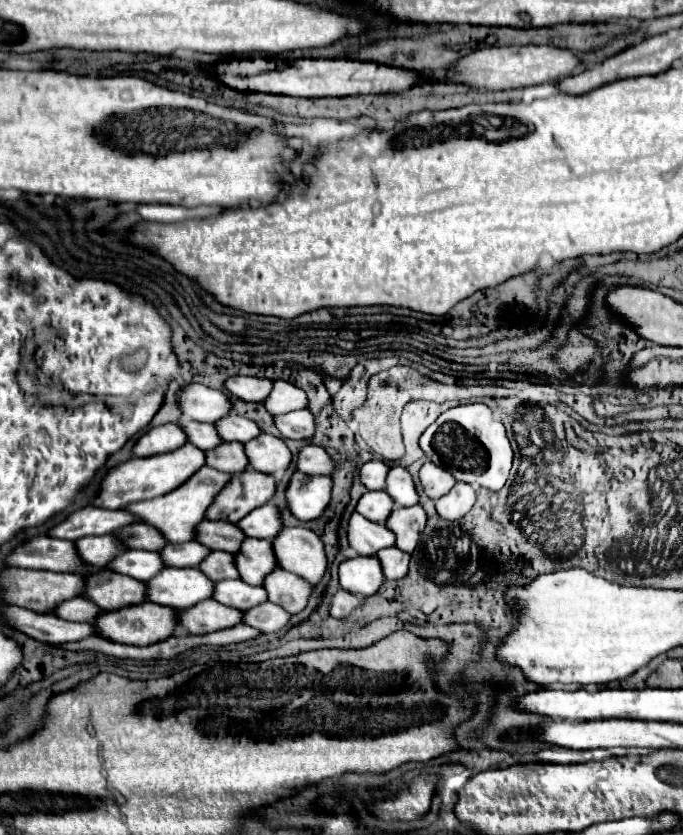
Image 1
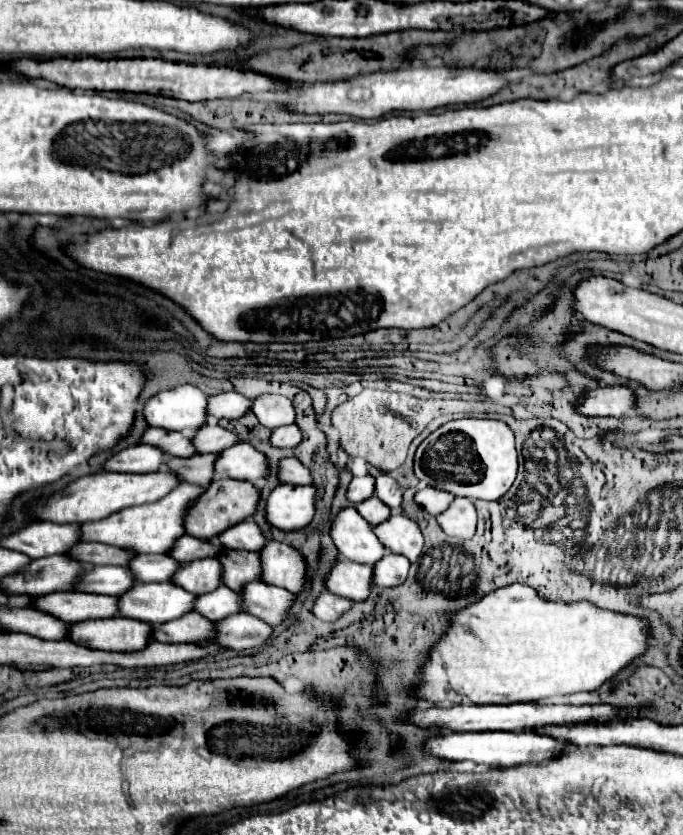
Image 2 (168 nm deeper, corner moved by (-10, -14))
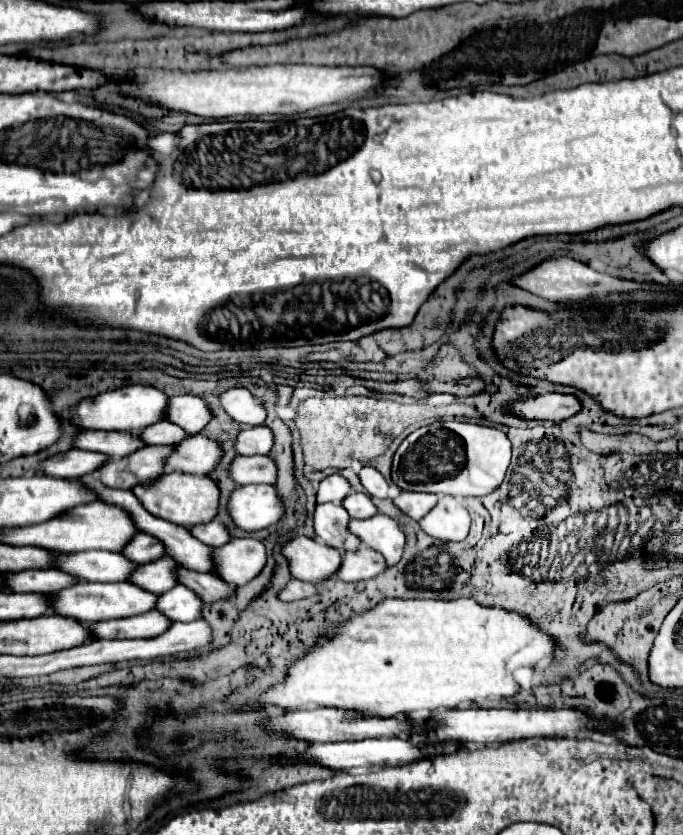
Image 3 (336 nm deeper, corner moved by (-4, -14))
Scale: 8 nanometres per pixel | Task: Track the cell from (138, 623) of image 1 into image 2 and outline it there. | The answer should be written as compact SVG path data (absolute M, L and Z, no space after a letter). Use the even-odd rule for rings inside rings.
M97 619L85 623L73 623L69 639L77 645L101 649L101 651L141 651L153 637L153 625L137 619Z

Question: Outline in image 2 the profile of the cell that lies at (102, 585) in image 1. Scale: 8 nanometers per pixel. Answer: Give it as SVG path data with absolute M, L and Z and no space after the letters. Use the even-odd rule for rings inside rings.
M65 591L65 593L41 595L41 603L37 603L35 609L49 611L51 615L57 615L59 619L65 619L69 623L79 623L89 619L117 617L119 599L113 595Z

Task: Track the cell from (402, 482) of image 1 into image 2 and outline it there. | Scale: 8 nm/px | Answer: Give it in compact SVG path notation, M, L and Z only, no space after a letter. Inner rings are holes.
M381 473L381 475L377 475L377 497L393 511L401 511L403 487L399 487L399 483L393 477L389 477L387 473Z

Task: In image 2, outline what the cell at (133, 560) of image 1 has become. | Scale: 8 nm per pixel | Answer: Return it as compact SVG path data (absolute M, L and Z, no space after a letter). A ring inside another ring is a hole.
M93 567L79 581L79 591L101 595L123 595L135 585L135 575L129 567Z

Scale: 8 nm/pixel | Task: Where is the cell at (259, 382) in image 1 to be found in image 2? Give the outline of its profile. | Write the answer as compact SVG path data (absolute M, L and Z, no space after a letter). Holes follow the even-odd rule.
M221 393L209 397L209 411L213 411L215 419L239 419L253 407L253 399L247 399L239 393Z

